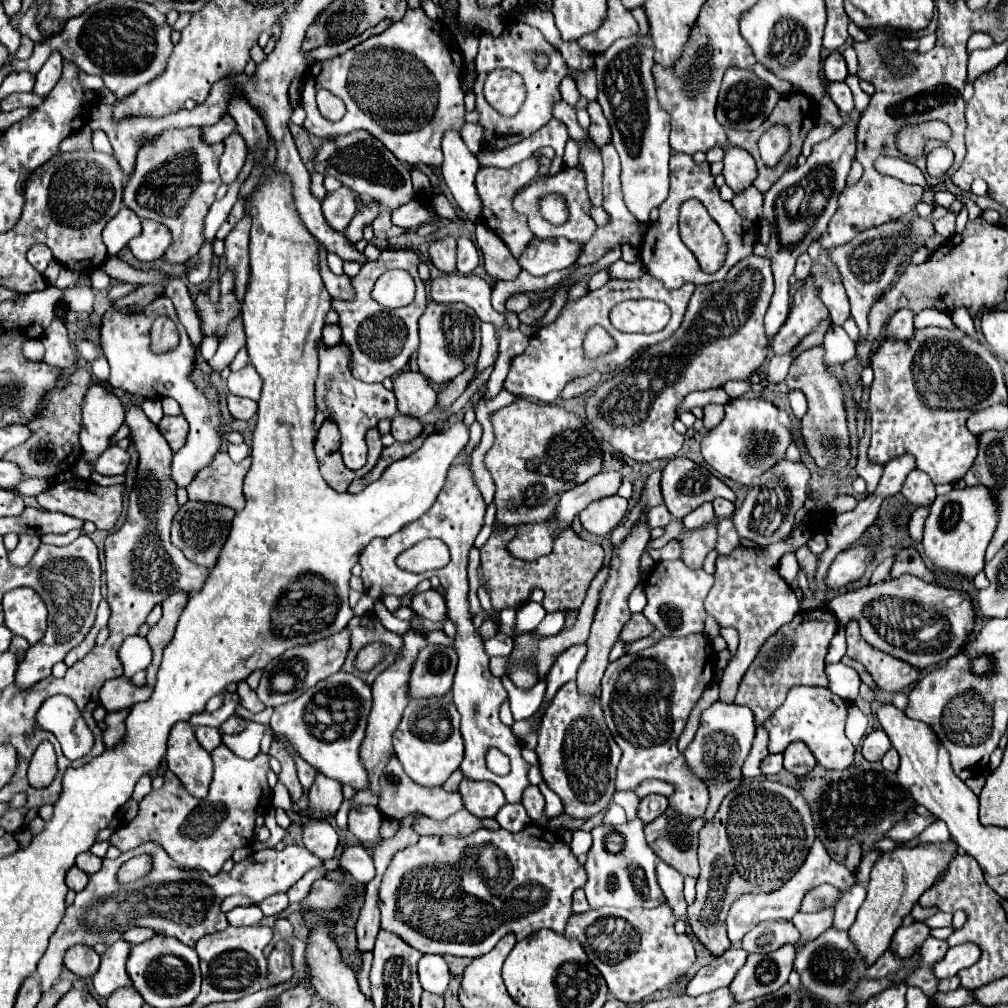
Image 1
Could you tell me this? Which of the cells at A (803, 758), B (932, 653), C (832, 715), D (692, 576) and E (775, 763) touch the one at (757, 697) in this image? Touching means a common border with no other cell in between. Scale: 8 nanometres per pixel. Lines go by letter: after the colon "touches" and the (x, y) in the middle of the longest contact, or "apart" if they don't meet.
A: apart
B: touches (834, 615)
C: touches (781, 705)
D: apart
E: touches (761, 762)

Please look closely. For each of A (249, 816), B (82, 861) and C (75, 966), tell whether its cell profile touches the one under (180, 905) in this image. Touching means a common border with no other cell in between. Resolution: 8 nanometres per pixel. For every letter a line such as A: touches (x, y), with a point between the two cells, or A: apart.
A: touches (193, 868)
B: touches (98, 869)
C: touches (74, 945)

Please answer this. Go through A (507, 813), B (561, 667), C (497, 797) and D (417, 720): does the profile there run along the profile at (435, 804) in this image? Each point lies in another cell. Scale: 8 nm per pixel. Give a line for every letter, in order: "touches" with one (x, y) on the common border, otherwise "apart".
A: apart
B: apart
C: touches (462, 799)
D: touches (409, 775)

